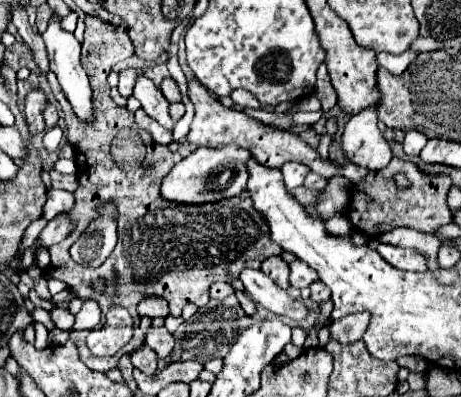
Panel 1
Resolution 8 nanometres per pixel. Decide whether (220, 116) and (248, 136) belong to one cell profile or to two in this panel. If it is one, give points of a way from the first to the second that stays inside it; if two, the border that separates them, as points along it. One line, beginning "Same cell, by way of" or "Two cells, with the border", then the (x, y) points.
Same cell, by way of (236, 126)

